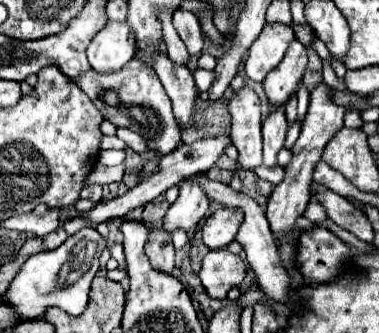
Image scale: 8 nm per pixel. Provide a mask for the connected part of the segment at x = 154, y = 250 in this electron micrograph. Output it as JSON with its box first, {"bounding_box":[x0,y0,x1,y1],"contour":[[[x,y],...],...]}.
{"bounding_box":[146,229,174,275],"contour":[[[152,229],[152,235],[146,243],[146,255],[154,269],[172,275],[174,271],[174,247],[170,235],[164,235],[160,229]]]}

